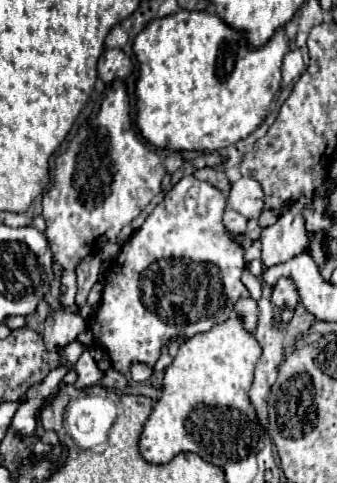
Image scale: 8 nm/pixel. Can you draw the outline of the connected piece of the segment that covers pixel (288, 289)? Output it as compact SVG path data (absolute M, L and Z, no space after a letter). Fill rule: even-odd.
M282 277L282 279L274 285L274 291L272 291L272 305L294 309L296 303L299 303L299 296L294 281Z

